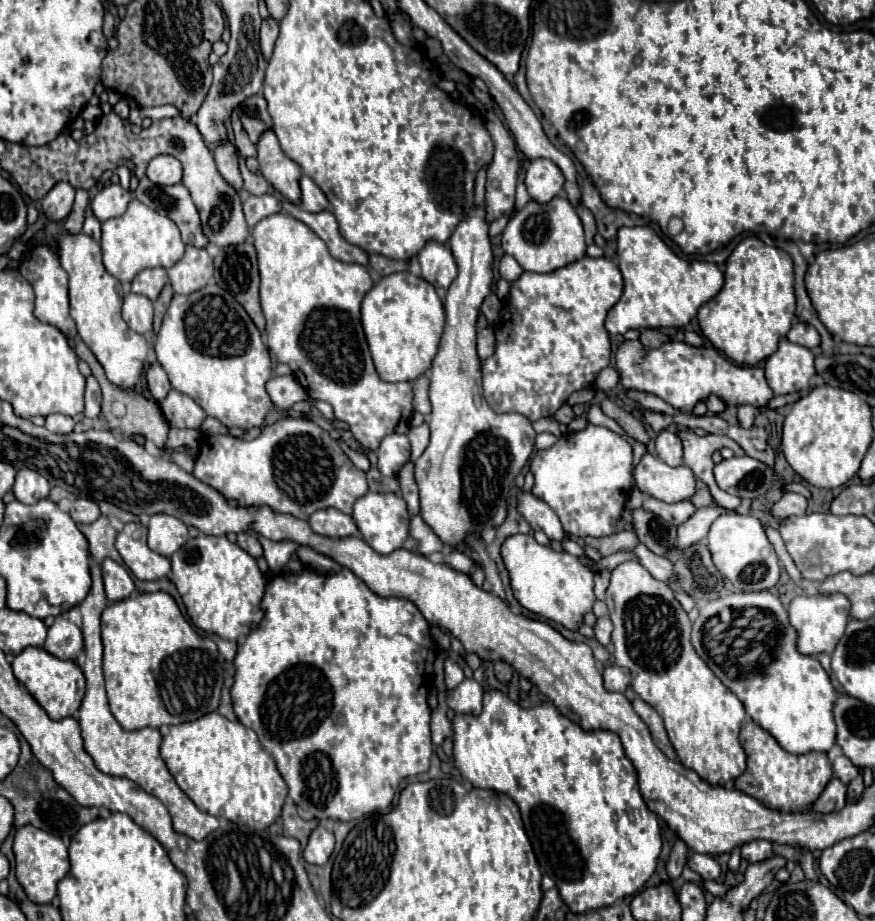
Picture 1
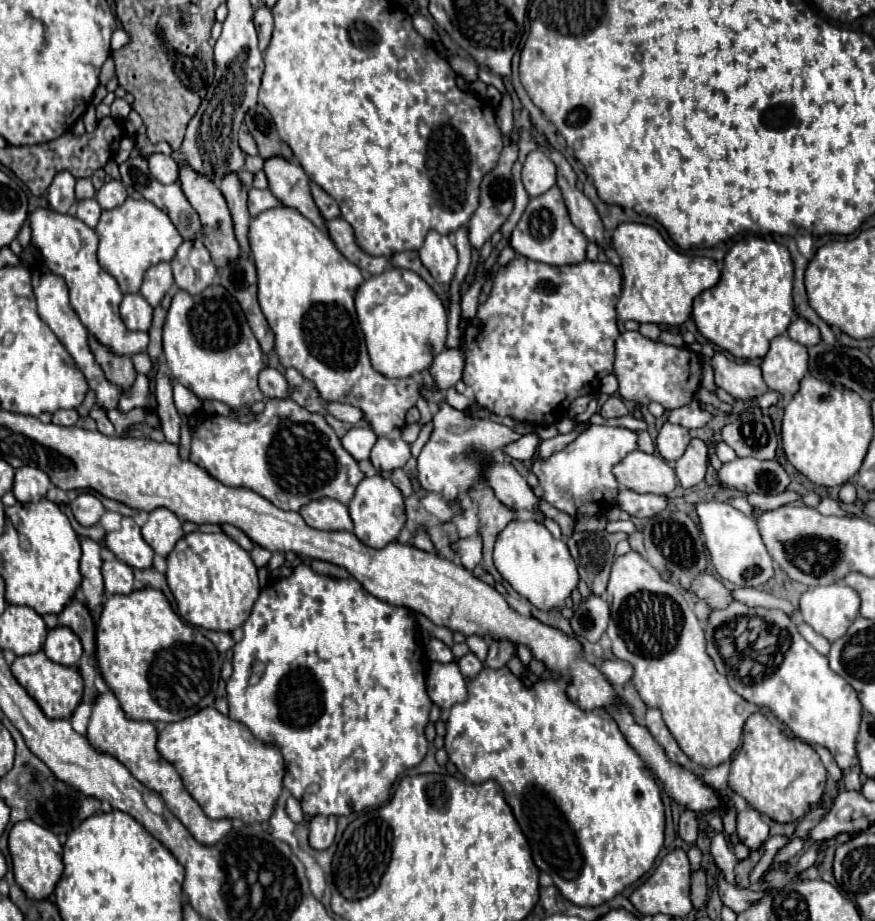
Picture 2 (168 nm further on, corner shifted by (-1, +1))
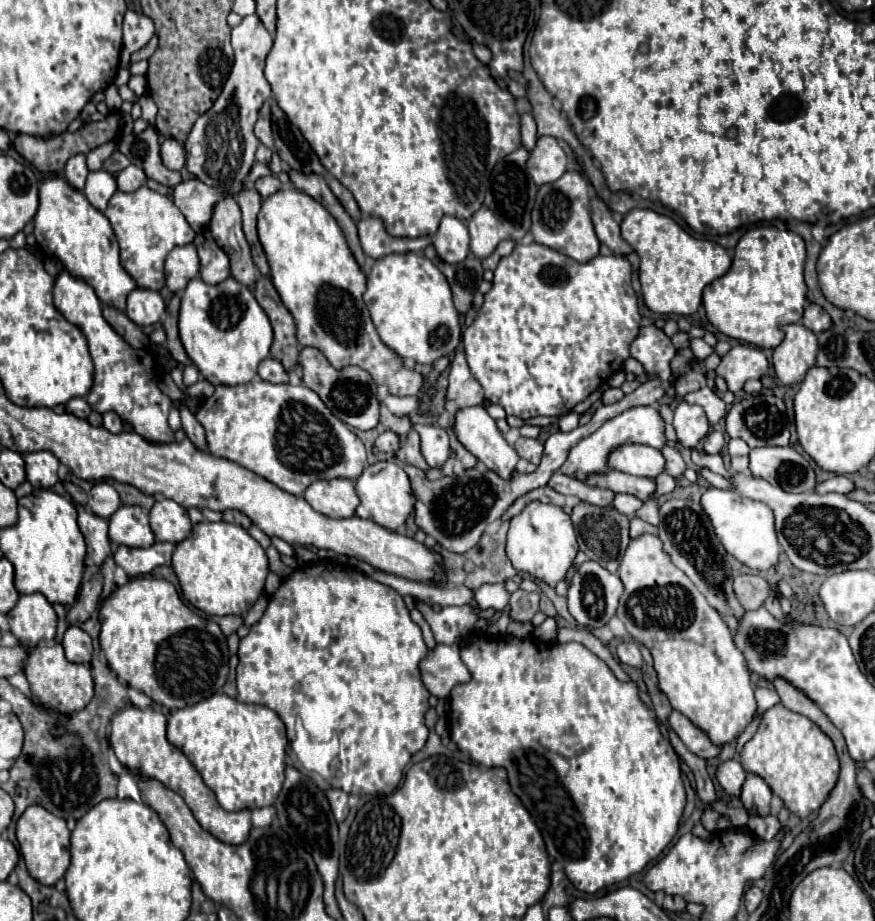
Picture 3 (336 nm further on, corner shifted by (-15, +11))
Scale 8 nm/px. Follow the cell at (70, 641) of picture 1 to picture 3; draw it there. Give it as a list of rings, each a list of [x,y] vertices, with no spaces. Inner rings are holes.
[[[70,625],[64,633],[64,639],[62,639],[62,645],[64,645],[64,651],[66,651],[66,659],[72,661],[72,663],[84,663],[88,665],[90,659],[92,659],[92,637],[82,631],[80,627],[76,625]]]

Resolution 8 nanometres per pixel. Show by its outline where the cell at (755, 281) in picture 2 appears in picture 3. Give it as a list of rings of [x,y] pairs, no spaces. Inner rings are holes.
[[[774,225],[748,229],[734,249],[730,271],[712,281],[702,295],[708,321],[724,335],[746,341],[754,347],[778,347],[784,339],[784,327],[798,323],[806,305],[804,283],[806,247],[800,235],[780,231]]]

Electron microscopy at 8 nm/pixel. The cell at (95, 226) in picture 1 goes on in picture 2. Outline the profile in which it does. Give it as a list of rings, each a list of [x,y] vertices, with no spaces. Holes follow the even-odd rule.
[[[82,199],[82,201],[76,203],[76,217],[92,229],[96,227],[96,223],[100,219],[100,213],[102,213],[102,209],[100,209],[96,199]]]

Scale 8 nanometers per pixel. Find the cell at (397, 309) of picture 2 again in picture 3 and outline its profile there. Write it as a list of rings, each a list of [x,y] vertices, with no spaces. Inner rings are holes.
[[[394,253],[376,259],[372,271],[368,273],[364,301],[382,343],[404,359],[430,365],[444,355],[452,355],[462,339],[460,315],[454,307],[450,285],[424,255]]]

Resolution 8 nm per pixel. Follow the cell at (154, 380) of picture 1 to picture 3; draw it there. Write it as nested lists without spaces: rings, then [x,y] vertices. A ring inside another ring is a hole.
[[[180,405],[180,417],[182,417],[182,429],[186,431],[188,439],[190,439],[198,449],[204,449],[204,451],[206,451],[204,429],[202,429],[202,425],[198,423],[196,415],[194,415],[186,405]]]

